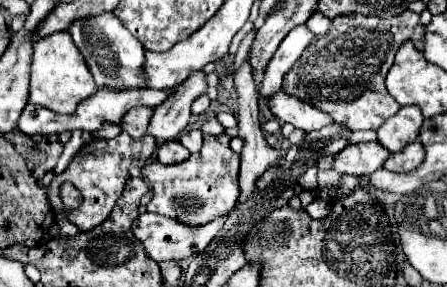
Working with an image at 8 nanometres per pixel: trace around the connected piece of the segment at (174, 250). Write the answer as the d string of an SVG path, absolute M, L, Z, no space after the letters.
M146 211L146 213L138 215L136 221L132 223L132 233L142 243L148 257L154 259L156 263L162 263L168 259L180 261L180 259L188 259L188 257L202 253L206 249L206 245L216 237L216 233L222 229L224 221L226 221L226 217L218 217L218 219L210 221L208 225L202 225L202 227L186 227L184 223L178 223L170 217L162 217L162 215Z

